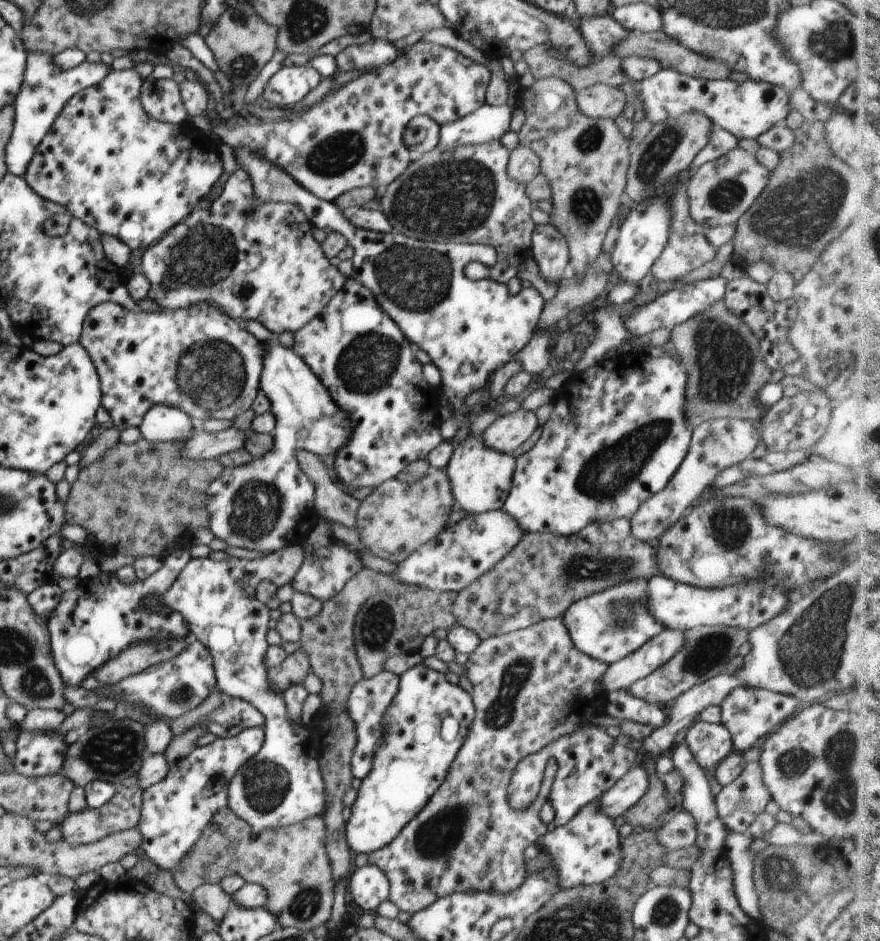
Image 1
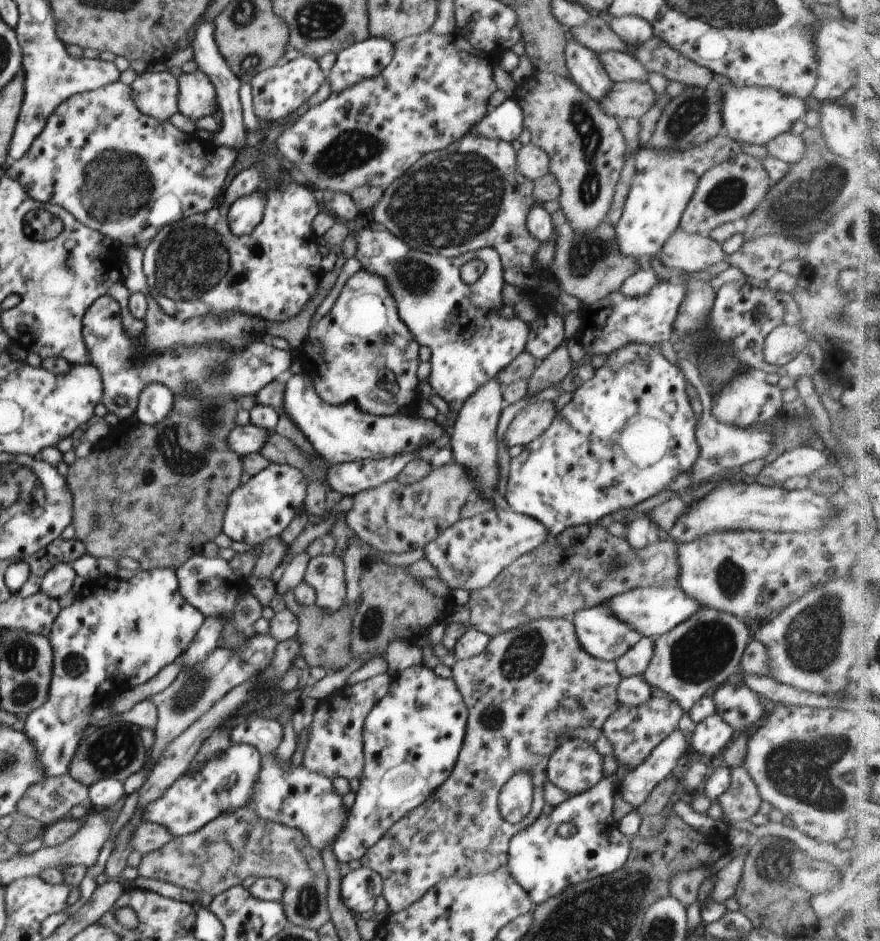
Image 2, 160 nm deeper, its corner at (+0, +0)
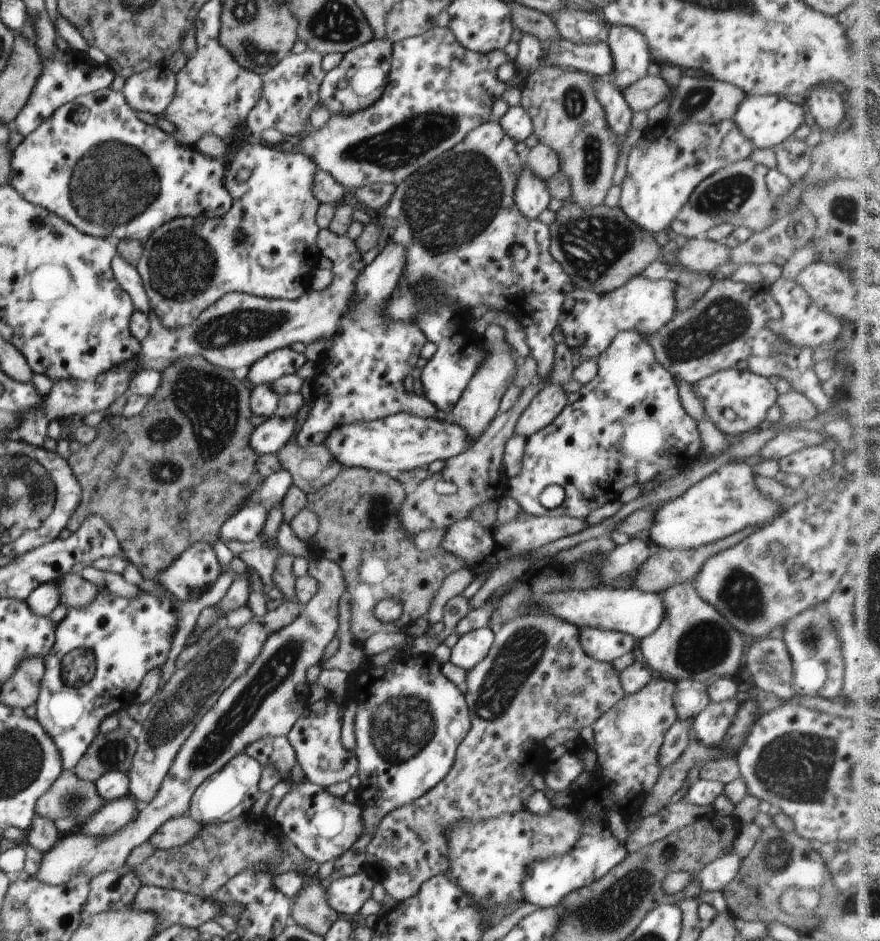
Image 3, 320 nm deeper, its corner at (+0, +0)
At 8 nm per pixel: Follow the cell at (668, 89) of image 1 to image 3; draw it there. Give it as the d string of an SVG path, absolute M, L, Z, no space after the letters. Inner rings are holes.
M774 94L745 95L732 120L736 128L740 128L740 132L752 142L752 146L756 149L773 149L795 134L800 125L810 121L805 105L790 102L785 97Z

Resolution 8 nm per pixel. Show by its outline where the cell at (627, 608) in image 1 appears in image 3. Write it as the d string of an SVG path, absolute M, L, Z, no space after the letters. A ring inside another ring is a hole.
M588 626L579 631L582 649L596 661L613 663L616 658L633 651L635 639L624 632Z

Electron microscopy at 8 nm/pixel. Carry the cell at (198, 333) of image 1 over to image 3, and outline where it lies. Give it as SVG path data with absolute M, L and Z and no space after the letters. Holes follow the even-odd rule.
M287 347L266 354L241 374L253 386L271 386L284 376L294 375L306 362L305 354L299 354Z

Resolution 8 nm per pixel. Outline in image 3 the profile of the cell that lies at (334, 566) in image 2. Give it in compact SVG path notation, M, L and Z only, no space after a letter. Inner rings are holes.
M311 558L308 575L318 582L318 592L302 607L302 612L286 628L268 635L260 654L250 664L250 668L234 680L218 698L202 720L196 724L194 732L182 747L164 778L154 800L143 804L140 814L124 828L112 836L86 836L79 830L60 837L50 852L38 866L34 878L44 884L60 885L74 877L85 877L89 881L104 872L120 872L127 866L130 852L146 843L152 834L166 820L189 813L190 800L208 779L246 748L266 736L287 736L308 706L309 687L306 671L308 667L320 665L326 646L337 636L339 600L346 595L346 582L342 570L336 562L326 558Z

